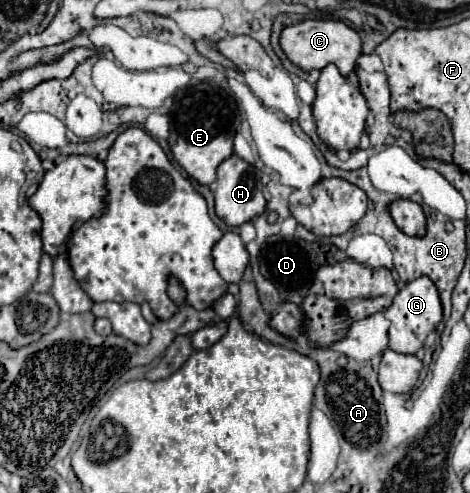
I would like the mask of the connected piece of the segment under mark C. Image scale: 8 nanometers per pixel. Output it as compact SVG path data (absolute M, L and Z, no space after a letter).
M314 19L314 21L302 21L298 25L290 25L282 31L280 35L280 45L286 53L286 57L298 65L302 71L312 71L312 69L324 69L326 65L336 65L338 71L348 77L350 73L356 71L356 61L362 55L362 39L356 29L348 27L342 21L324 21L324 19Z

